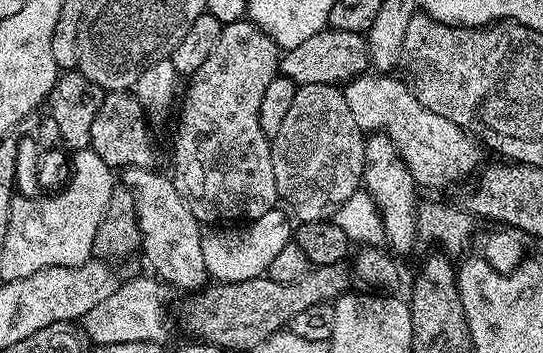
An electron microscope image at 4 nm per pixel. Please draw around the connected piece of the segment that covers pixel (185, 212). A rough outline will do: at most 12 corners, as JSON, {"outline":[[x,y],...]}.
{"outline":[[128,166],[141,254],[183,292],[206,287],[201,223],[174,181]]}

